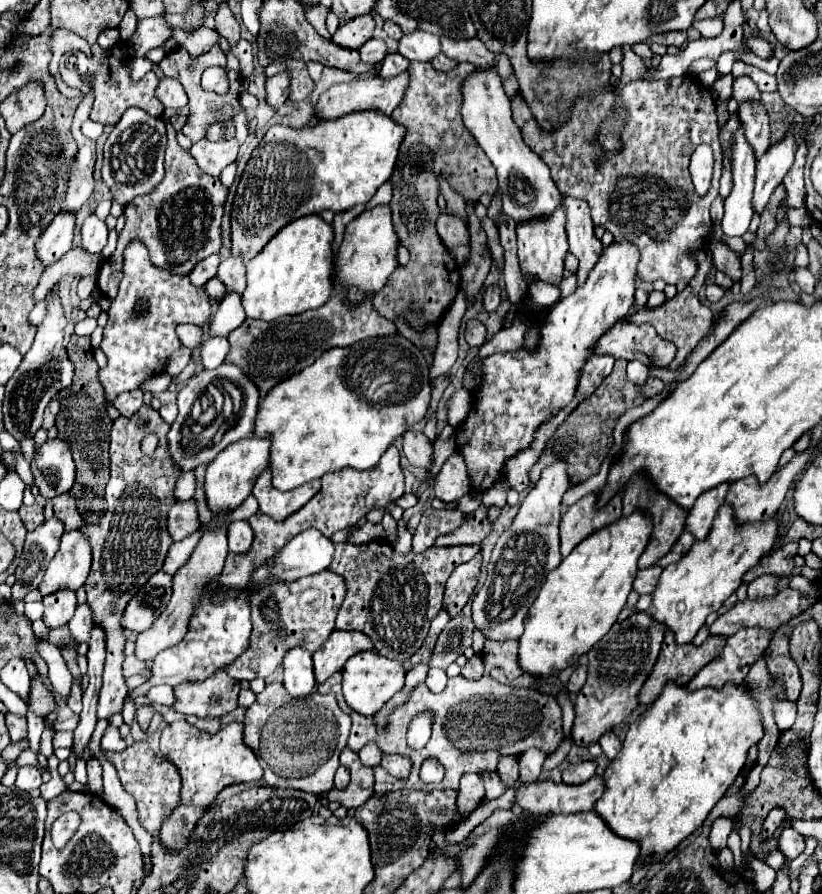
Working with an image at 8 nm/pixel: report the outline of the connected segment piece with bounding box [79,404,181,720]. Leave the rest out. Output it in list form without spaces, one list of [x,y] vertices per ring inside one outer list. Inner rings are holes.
[[[143,404],[133,418],[119,416],[113,422],[109,440],[109,516],[99,524],[85,524],[85,528],[79,528],[85,530],[93,548],[93,566],[85,582],[87,604],[91,604],[93,622],[107,628],[107,662],[97,706],[97,716],[101,720],[109,720],[113,714],[119,714],[127,696],[127,686],[121,674],[125,634],[119,628],[119,616],[123,614],[127,600],[135,596],[137,588],[141,588],[157,570],[161,570],[173,542],[167,532],[167,512],[175,504],[173,488],[181,472],[167,456],[167,428],[169,424],[147,404]],[[141,416],[147,418],[145,428],[137,426]],[[147,434],[155,434],[159,438],[159,446],[151,456],[141,452],[141,442]]]

